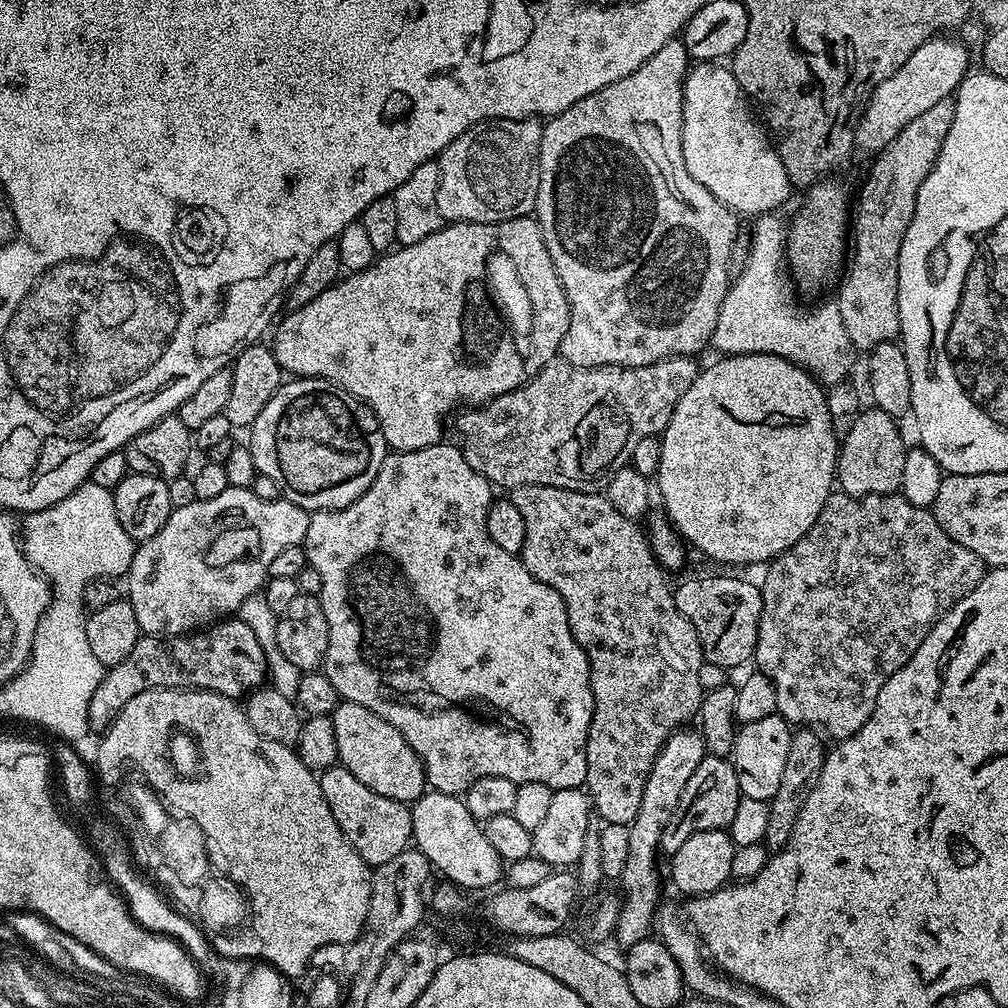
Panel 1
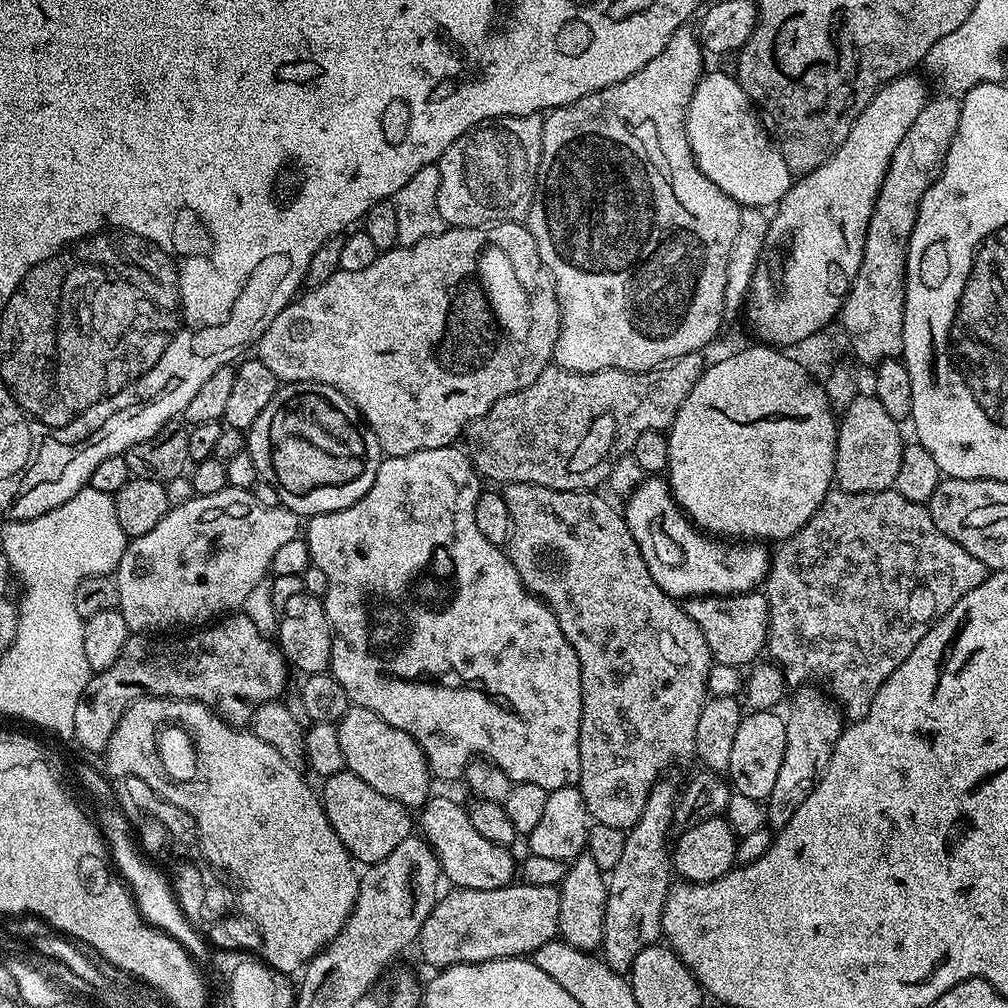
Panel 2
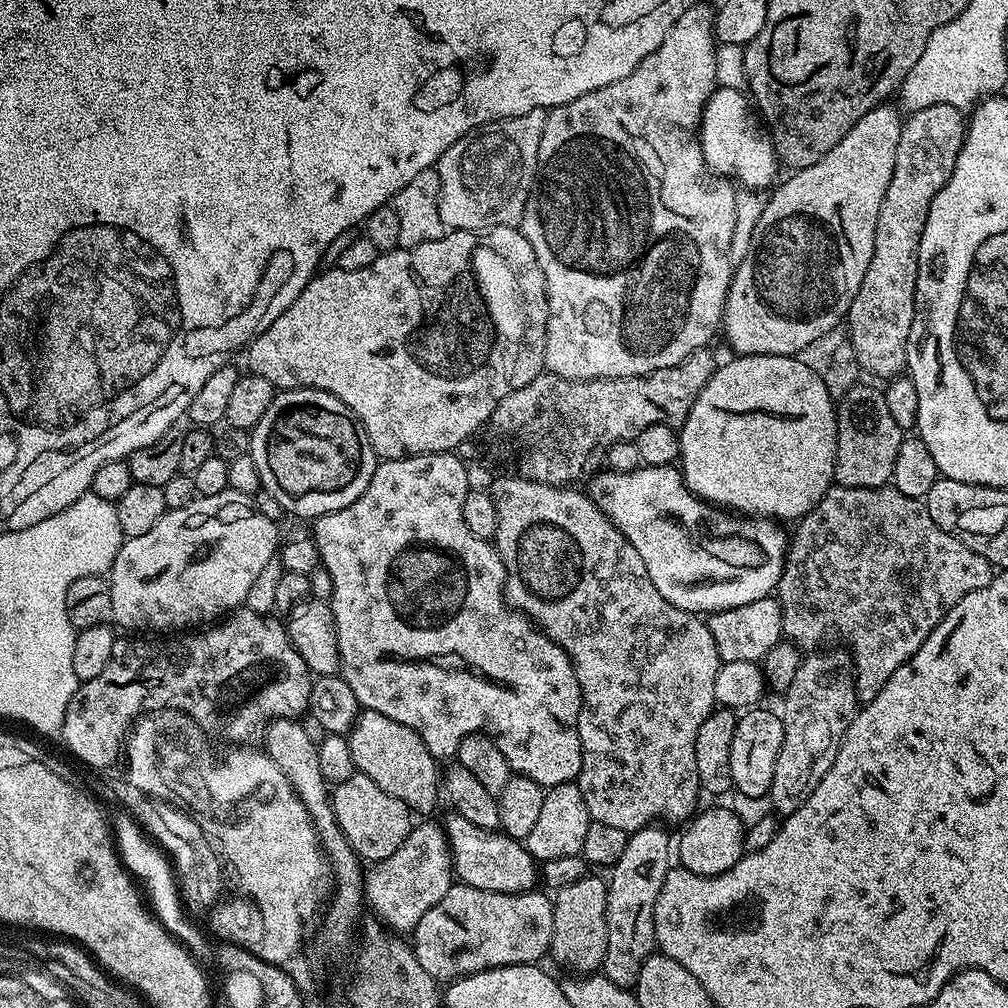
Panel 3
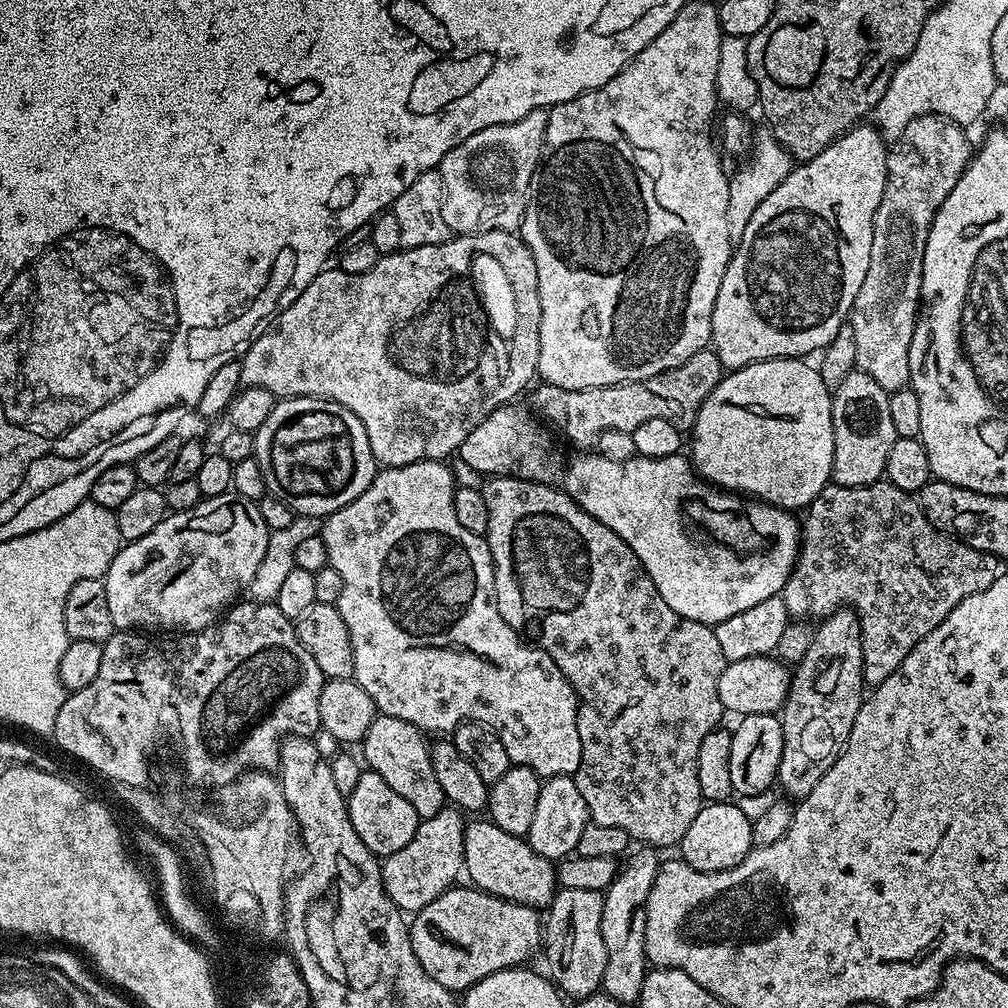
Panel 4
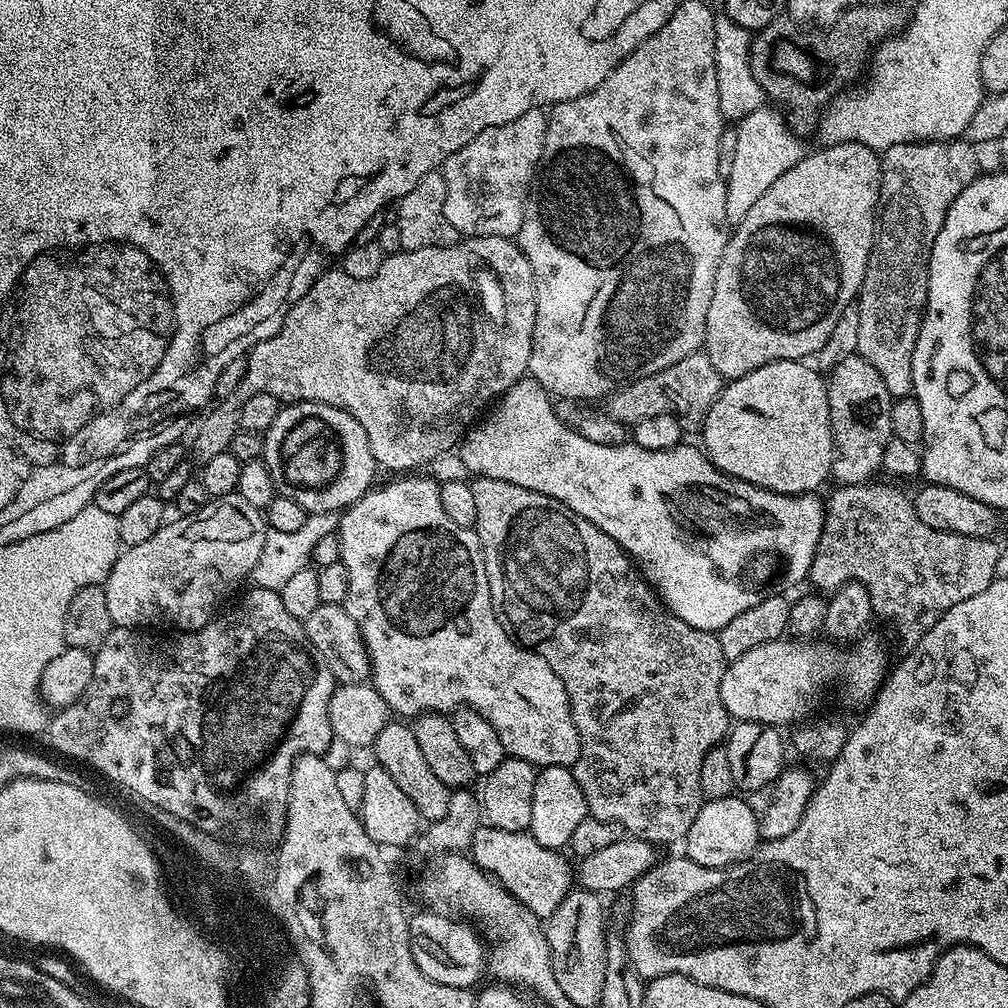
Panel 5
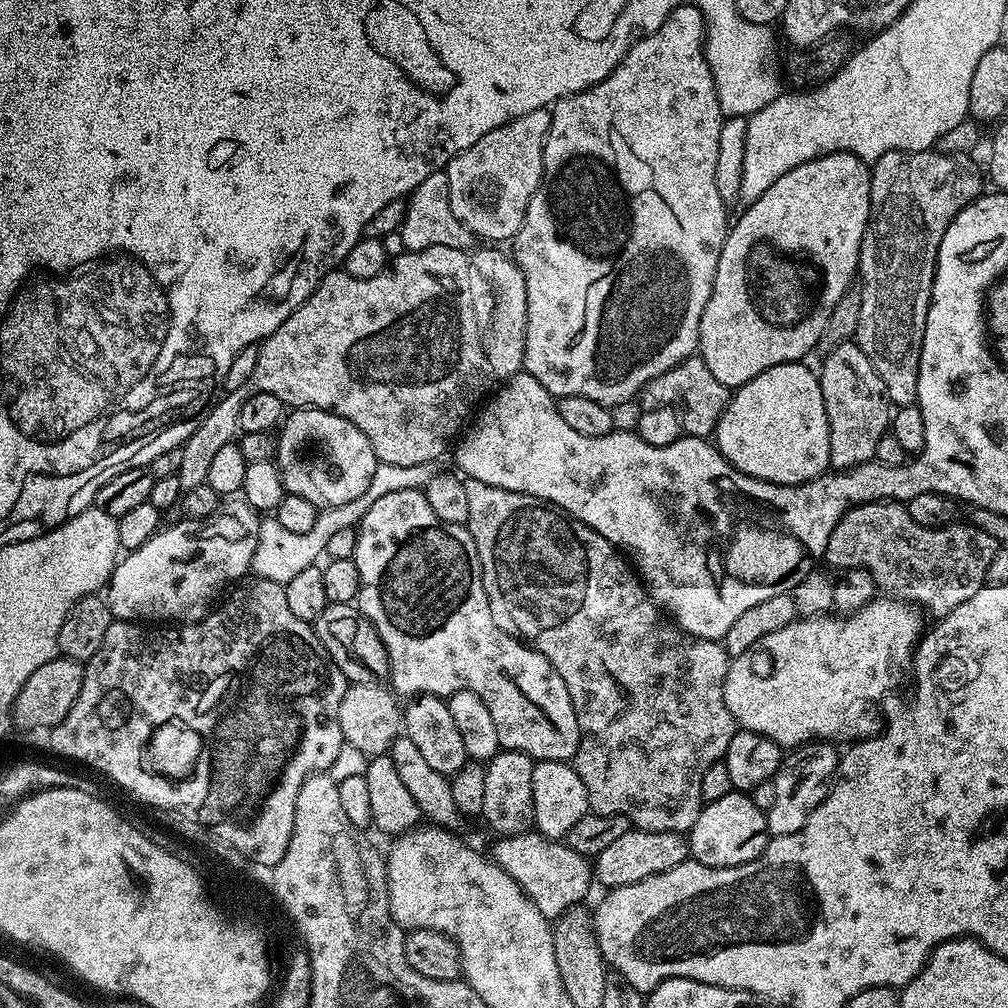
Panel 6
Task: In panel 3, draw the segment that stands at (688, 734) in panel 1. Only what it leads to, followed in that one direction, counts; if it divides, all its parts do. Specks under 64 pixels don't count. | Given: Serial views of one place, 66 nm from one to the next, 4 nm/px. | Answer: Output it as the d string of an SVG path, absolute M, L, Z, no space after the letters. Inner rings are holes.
M660 826L639 828L631 833L626 850L622 850L622 858L611 865L612 877L608 876L606 880L606 952L602 975L618 986L635 989L642 962L653 955L656 948L654 902L662 890L662 882L666 882L669 867L668 836Z

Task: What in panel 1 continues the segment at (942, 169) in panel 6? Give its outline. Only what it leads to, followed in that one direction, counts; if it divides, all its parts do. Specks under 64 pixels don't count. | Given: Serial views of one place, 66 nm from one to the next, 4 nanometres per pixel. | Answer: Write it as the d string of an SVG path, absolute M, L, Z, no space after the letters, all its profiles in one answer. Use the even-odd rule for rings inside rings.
M949 98L930 106L930 110L918 114L914 122L910 122L900 131L881 152L875 153L872 169L861 186L860 201L855 201L854 215L850 220L850 232L854 239L850 244L850 263L839 281L840 289L836 292L834 303L842 318L842 326L846 326L846 334L850 334L852 347L867 354L874 346L887 340L896 340L900 335L900 319L898 318L898 254L902 250L902 238L906 238L906 226L910 226L910 218L914 218L914 202L918 198L918 190L922 182L926 182L926 174L934 166L938 154L942 150L942 142L946 142L946 134L950 130L950 122L954 122L955 99Z

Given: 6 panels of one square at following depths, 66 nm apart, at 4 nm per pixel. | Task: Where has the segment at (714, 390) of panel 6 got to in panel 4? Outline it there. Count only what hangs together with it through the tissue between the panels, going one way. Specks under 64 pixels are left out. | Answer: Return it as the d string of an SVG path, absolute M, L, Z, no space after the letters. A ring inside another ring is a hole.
M707 347L698 350L698 354L690 354L690 358L682 362L682 366L674 366L662 374L654 374L645 380L631 380L628 384L615 384L609 388L590 390L562 390L558 386L537 383L531 389L531 392L533 391L531 407L549 425L552 423L558 431L564 432L566 439L588 446L595 445L596 437L601 436L605 428L632 433L649 418L666 418L666 422L674 422L676 428L688 430L696 421L702 402L706 402L710 390L718 386L725 372L716 353L711 347Z

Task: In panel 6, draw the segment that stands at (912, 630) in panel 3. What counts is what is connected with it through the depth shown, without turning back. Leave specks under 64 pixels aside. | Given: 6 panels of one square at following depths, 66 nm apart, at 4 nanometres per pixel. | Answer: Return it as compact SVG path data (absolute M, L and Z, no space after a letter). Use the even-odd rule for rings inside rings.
M875 500L869 504L857 504L845 512L830 534L823 559L829 560L839 570L865 568L874 578L877 589L884 591L885 588L888 591L885 593L903 598L919 606L925 613L933 612L936 618L943 618L952 613L954 606L962 606L966 598L974 598L974 594L984 587L987 571L1001 545L986 530L978 529L969 522L953 522L944 528L918 526L903 503Z

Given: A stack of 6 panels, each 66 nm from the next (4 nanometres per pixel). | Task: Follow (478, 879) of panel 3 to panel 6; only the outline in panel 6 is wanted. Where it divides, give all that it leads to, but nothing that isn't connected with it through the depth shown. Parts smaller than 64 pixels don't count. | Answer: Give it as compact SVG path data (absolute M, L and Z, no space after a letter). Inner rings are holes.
M535 830L519 832L516 836L500 836L497 841L492 852L490 851L491 859L502 870L506 870L506 874L510 874L514 878L514 882L518 882L518 886L530 897L534 906L538 906L538 910L542 910L542 914L550 922L563 915L568 908L579 905L584 900L582 898L587 894L588 887L594 884L593 865L590 863L589 857L578 854L568 847L567 843L548 840Z

